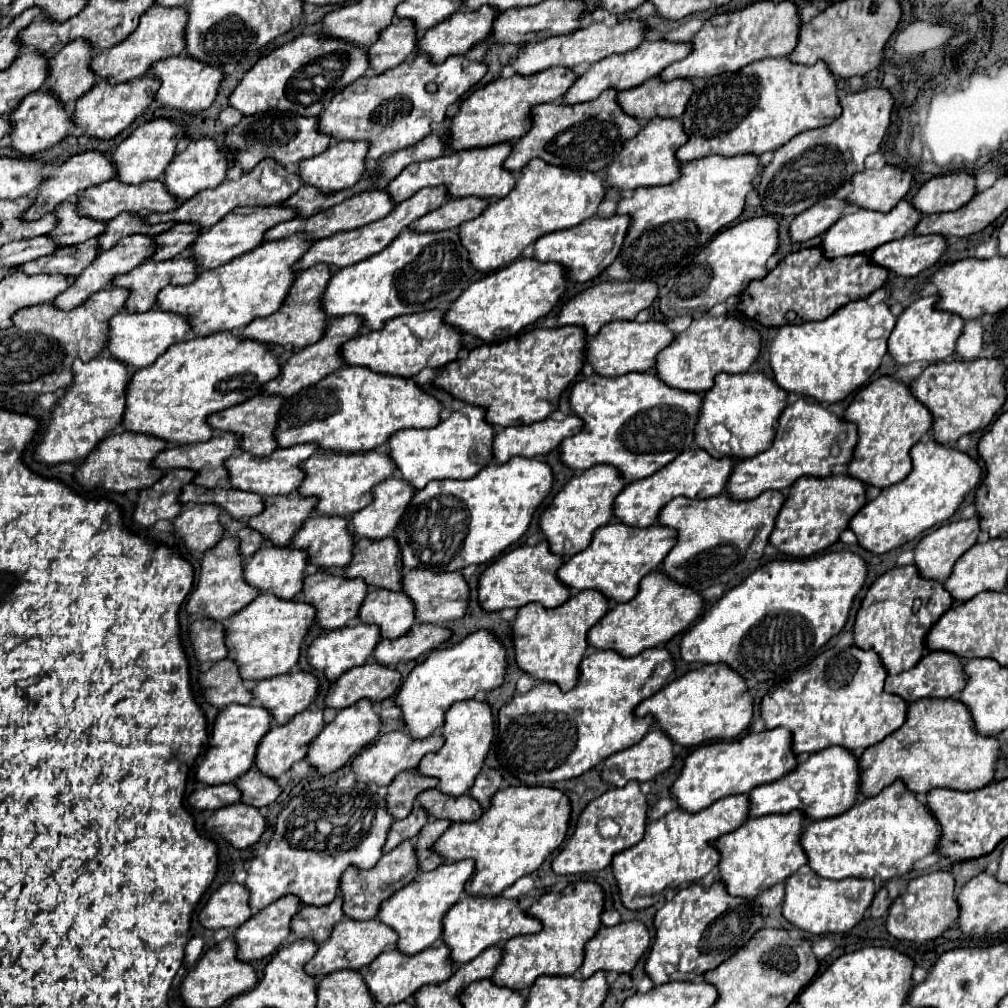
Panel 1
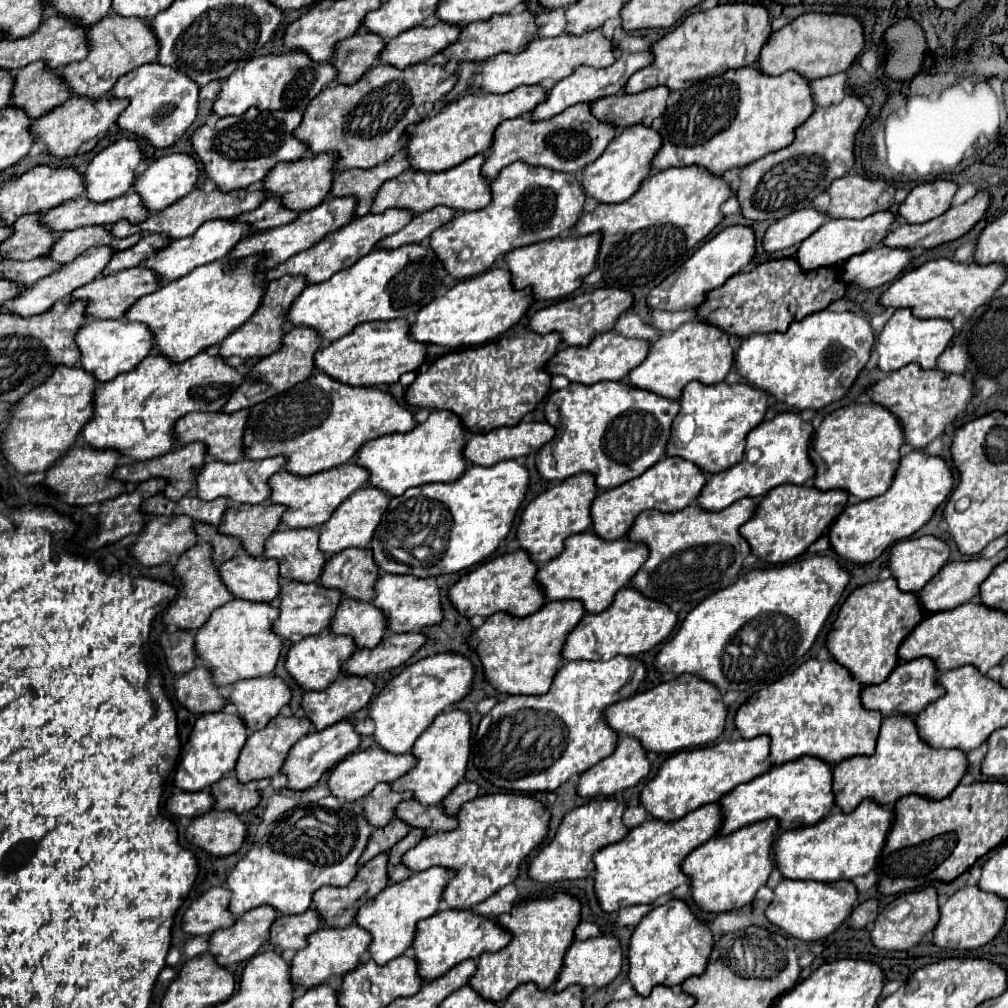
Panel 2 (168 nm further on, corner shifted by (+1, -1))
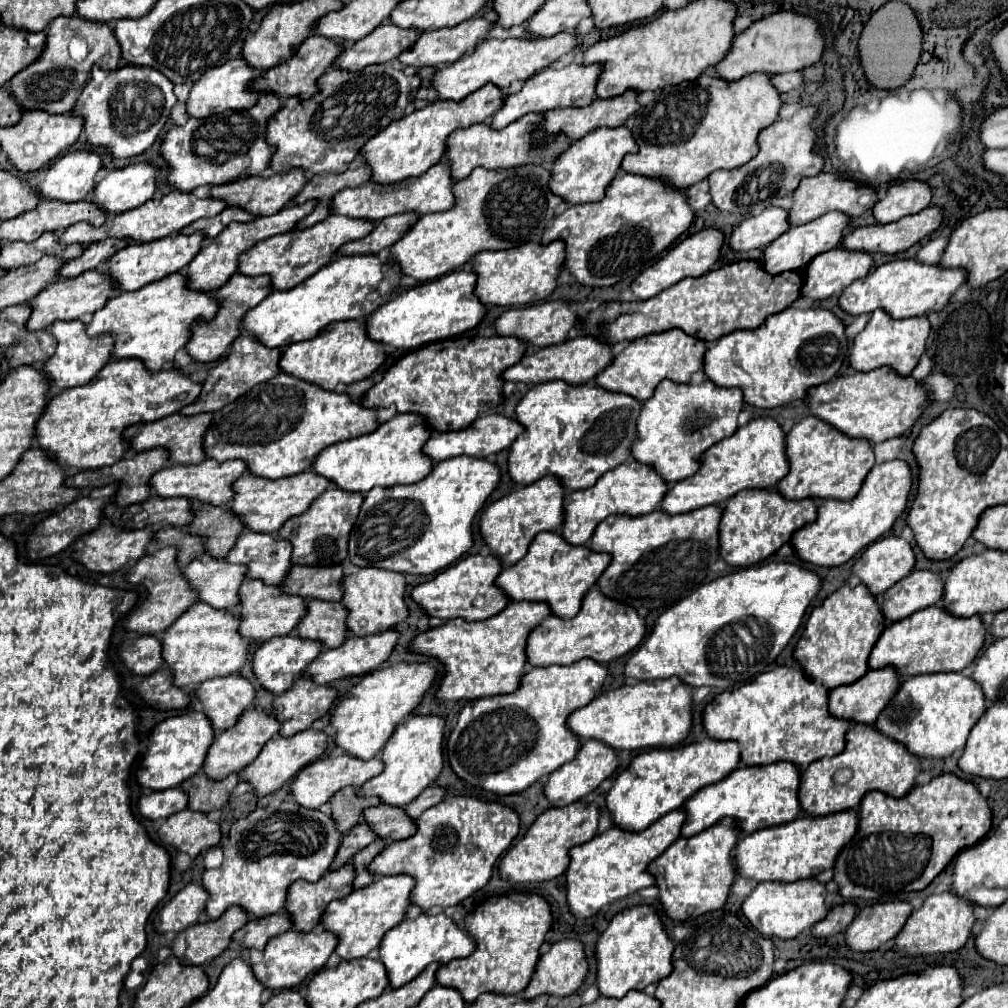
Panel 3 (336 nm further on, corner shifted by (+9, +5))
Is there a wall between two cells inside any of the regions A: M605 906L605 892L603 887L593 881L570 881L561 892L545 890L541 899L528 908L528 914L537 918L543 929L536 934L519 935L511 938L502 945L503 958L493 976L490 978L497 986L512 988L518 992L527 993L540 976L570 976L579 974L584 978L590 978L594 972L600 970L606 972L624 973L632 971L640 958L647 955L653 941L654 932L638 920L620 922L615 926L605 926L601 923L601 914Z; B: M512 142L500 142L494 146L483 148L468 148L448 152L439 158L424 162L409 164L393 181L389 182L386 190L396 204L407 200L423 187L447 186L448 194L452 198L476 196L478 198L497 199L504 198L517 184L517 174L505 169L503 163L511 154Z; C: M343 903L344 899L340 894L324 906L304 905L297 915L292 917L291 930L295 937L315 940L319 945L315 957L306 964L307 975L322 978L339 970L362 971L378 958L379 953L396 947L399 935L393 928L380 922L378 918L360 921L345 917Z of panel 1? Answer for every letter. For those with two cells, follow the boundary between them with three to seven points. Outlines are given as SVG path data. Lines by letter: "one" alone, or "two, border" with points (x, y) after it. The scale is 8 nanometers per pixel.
A: two, border (602, 925), (584, 947), (584, 957), (578, 971), (579, 973)
B: one
C: two, border (344, 917), (332, 928), (330, 935), (319, 945)

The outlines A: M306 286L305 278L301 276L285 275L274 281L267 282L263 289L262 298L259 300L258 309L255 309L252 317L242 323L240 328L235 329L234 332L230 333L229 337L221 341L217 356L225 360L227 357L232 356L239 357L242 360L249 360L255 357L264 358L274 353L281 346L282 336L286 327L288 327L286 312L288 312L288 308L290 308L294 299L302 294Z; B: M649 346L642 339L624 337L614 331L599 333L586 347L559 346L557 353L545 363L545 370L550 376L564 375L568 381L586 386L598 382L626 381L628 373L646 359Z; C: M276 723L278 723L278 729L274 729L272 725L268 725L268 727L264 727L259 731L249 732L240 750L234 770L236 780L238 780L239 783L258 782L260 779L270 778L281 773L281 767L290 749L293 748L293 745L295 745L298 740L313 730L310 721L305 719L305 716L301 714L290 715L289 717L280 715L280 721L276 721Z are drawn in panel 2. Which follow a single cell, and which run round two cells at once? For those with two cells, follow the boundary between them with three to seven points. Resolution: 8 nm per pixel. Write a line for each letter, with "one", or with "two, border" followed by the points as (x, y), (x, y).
A: one
B: one
C: one

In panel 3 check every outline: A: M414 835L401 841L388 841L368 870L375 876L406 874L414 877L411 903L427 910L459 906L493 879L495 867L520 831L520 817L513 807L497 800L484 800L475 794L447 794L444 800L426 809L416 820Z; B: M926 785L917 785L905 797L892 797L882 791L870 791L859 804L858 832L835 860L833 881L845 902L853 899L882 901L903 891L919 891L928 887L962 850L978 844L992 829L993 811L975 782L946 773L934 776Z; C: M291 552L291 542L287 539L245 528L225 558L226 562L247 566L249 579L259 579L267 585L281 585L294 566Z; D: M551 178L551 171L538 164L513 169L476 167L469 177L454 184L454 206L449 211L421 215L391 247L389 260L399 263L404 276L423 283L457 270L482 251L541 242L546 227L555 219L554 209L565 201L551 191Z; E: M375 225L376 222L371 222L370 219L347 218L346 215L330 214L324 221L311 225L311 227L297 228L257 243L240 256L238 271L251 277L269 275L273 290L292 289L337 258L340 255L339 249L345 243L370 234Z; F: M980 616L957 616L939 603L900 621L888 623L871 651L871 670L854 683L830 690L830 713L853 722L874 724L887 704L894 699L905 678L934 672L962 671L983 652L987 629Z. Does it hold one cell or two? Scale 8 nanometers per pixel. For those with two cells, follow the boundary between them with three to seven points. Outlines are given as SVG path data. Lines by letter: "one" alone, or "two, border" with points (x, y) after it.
A: one
B: one
C: one
D: one
E: one
F: two, border (871, 669), (892, 665), (902, 680)

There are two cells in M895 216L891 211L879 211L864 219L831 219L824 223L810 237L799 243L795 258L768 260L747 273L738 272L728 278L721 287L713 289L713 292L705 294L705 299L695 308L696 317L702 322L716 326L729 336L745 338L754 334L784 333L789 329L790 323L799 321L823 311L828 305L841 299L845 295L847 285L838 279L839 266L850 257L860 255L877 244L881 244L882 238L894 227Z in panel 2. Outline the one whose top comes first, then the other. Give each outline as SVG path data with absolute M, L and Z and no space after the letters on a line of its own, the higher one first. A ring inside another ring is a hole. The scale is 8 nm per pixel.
M879 211L864 219L831 219L824 223L810 237L799 243L795 260L803 271L813 271L822 267L839 267L850 257L860 255L877 244L894 227L895 216L891 211Z
M795 258L768 260L761 265L758 264L758 267L754 267L752 271L736 273L736 275L728 278L721 287L706 293L704 301L695 308L696 317L702 322L716 326L729 336L734 335L736 339L754 334L784 333L793 321L799 321L812 315L812 313L823 311L833 301L841 299L845 295L847 285L839 281L838 273L839 268L837 266L803 271Z

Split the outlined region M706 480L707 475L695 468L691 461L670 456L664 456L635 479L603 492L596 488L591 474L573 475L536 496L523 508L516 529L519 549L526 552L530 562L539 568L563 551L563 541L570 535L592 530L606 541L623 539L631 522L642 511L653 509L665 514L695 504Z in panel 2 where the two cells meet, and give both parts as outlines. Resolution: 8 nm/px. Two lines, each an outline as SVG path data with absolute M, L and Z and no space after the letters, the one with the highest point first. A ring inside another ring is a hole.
M664 456L661 461L657 461L652 467L646 469L642 475L618 487L600 491L599 495L596 495L590 506L591 530L598 535L598 538L606 541L623 539L627 530L630 529L631 522L642 511L653 509L665 514L681 511L690 504L695 504L706 480L707 475L695 468L691 461L680 457Z
M579 473L544 491L523 508L516 539L519 549L527 553L530 562L534 562L537 568L546 565L546 562L563 551L563 541L567 537L591 530L590 506L599 492L591 474Z

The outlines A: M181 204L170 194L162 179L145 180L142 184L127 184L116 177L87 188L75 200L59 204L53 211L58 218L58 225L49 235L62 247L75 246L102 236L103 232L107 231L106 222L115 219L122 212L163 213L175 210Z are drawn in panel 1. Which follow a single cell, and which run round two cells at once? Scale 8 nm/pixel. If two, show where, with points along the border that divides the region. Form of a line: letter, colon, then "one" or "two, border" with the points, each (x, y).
A: two, border (75, 200), (75, 205), (82, 214), (105, 222)

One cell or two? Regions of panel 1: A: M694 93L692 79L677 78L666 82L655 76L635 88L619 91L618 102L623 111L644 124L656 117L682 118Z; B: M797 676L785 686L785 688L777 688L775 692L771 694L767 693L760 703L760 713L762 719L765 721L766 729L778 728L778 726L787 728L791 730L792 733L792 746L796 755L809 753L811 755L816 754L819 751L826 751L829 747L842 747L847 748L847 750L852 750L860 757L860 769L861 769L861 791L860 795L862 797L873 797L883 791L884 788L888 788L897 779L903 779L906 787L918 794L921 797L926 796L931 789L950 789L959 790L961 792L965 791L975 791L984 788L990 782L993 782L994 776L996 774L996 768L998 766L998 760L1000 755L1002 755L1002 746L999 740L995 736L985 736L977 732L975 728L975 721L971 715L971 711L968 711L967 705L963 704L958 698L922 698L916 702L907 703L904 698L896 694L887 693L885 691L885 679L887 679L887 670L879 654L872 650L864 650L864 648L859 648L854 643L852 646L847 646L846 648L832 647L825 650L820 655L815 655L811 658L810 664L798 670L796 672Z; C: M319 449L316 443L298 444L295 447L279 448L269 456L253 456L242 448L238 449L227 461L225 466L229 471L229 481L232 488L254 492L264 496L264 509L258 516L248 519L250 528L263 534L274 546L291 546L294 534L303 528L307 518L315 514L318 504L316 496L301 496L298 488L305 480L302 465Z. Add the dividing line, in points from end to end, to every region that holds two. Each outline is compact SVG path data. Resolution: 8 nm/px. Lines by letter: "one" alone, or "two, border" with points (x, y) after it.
A: one
B: two, border (908, 703), (905, 722), (858, 755)
C: two, border (297, 491), (266, 495), (264, 497)

